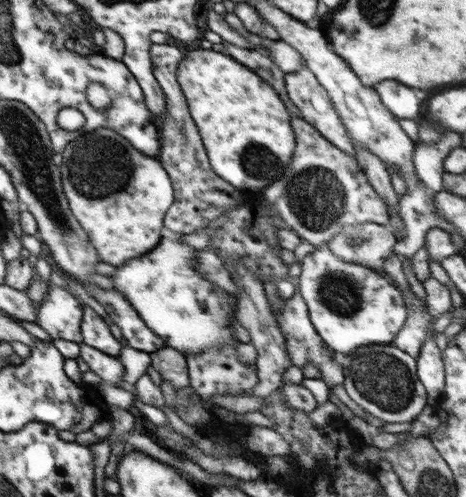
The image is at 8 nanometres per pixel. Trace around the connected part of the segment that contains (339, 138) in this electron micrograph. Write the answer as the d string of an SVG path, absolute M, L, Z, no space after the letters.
M306 66L298 72L285 73L286 90L290 94L290 100L294 102L298 112L302 114L302 120L312 125L326 140L334 146L341 148L346 154L355 156L355 148L351 138L347 135L345 126L342 125L337 111L333 108L333 102L327 90L317 81L315 74Z

